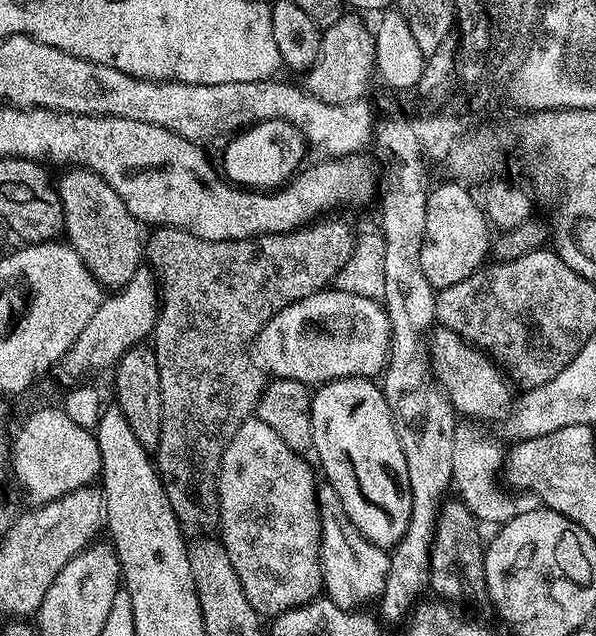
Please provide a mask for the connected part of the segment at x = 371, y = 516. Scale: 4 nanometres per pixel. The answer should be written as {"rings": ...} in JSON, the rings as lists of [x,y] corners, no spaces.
{"rings":[[[335,378],[333,382],[315,387],[308,411],[312,425],[312,450],[320,457],[319,469],[322,474],[324,469],[327,485],[338,492],[338,500],[354,528],[377,544],[391,543],[394,536],[404,534],[410,524],[412,497],[408,487],[406,456],[402,456],[402,444],[398,444],[398,432],[392,423],[383,389],[367,378]]]}

